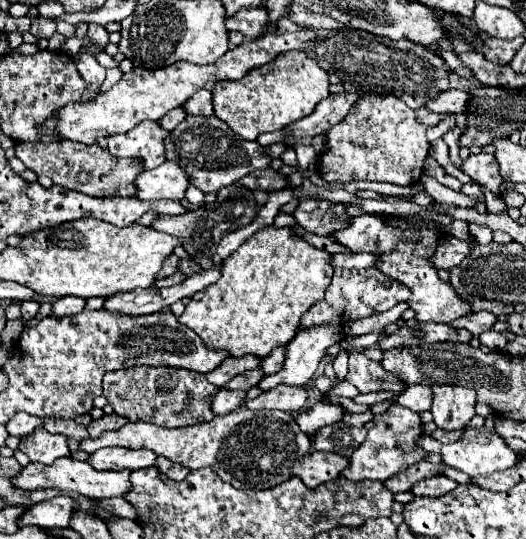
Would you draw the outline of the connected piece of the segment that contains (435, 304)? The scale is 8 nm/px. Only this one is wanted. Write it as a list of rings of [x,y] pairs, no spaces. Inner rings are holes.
[[[423,226],[421,228],[421,236],[423,238],[421,238],[419,244],[399,244],[395,248],[395,252],[381,254],[377,268],[381,272],[393,276],[401,284],[405,284],[405,286],[411,288],[413,294],[407,300],[407,304],[417,312],[417,316],[415,316],[417,320],[421,320],[421,322],[443,322],[443,324],[451,324],[453,320],[457,320],[463,314],[471,312],[471,304],[467,304],[467,300],[463,300],[459,294],[455,294],[455,290],[449,286],[449,282],[439,280],[437,268],[433,268],[433,264],[429,262],[429,258],[433,256],[433,252],[437,248],[435,234],[431,234]]]

